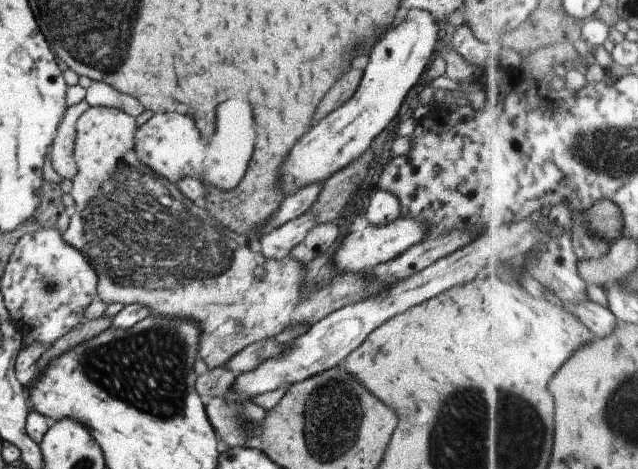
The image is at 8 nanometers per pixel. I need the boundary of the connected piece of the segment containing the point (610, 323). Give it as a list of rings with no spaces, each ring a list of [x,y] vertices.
[[[592,300],[580,303],[566,303],[568,311],[579,316],[581,320],[599,337],[608,337],[616,331],[620,320],[608,307],[594,303]]]

